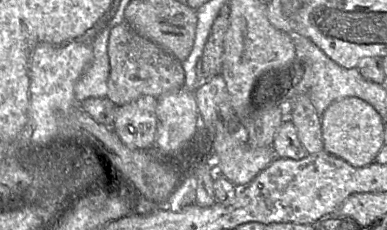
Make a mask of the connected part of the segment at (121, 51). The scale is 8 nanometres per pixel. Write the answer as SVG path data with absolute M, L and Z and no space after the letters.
M126 22L111 29L107 53L110 71L106 98L117 107L144 95L158 98L184 87L185 72L182 62L156 43L138 34Z

